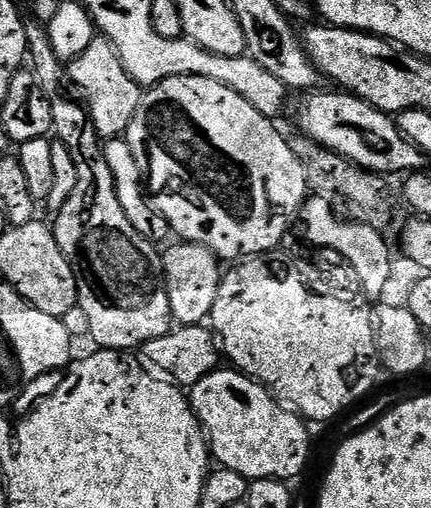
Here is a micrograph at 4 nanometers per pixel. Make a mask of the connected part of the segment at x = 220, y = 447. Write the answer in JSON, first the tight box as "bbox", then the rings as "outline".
{"bbox":[189,368,311,480],"outline":[[[216,368],[189,390],[191,407],[209,439],[214,461],[216,458],[222,469],[241,472],[249,480],[297,477],[311,458],[308,423],[248,374],[223,369]]]}

